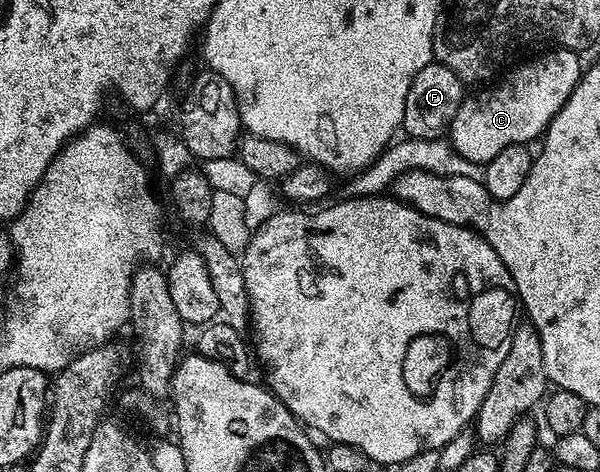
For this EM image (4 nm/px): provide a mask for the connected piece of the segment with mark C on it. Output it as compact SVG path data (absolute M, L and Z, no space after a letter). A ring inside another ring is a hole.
M557 46L546 51L550 52L512 69L506 80L479 87L463 99L460 110L456 110L456 118L450 123L448 139L468 162L484 166L496 158L500 150L541 137L564 102L568 102L584 71L584 63L578 57L581 55L573 48Z

